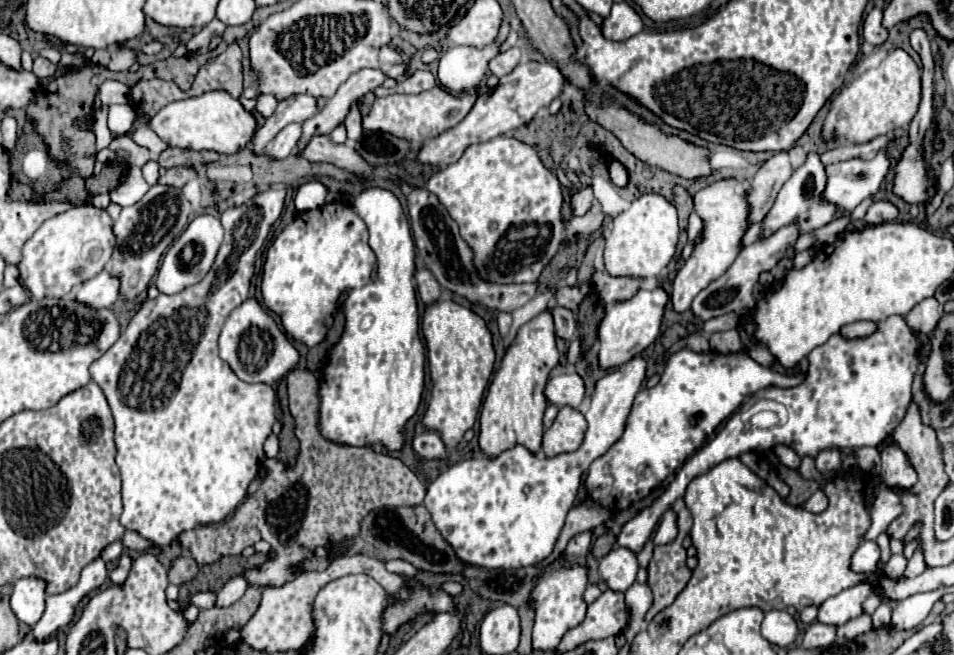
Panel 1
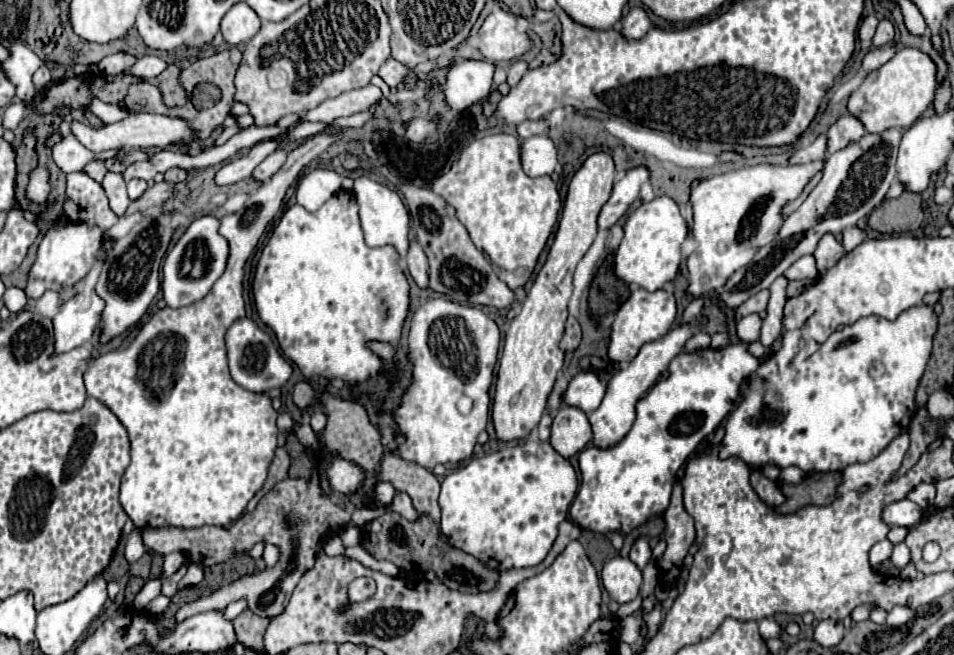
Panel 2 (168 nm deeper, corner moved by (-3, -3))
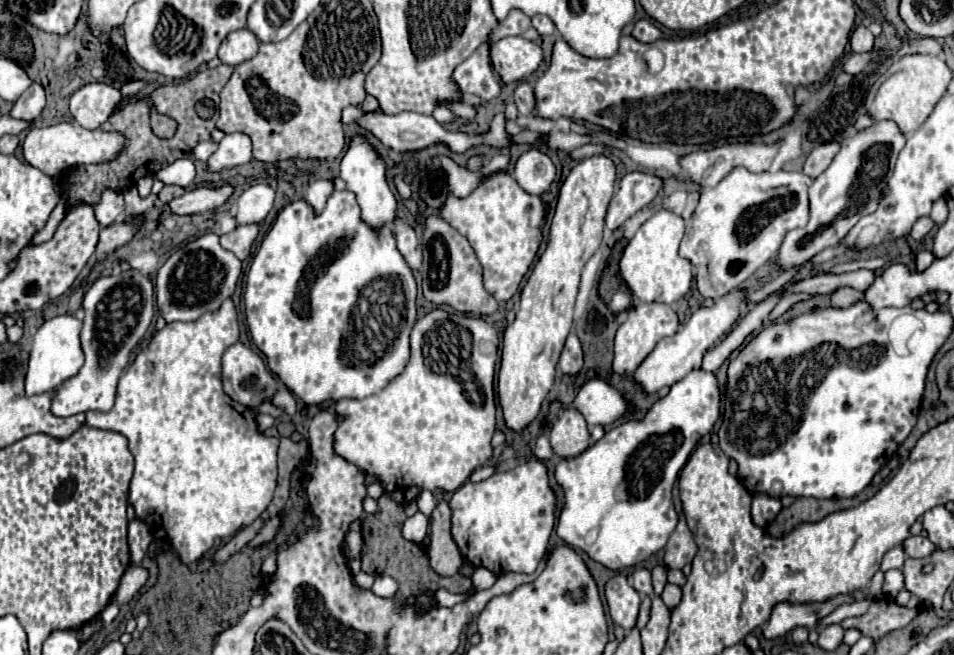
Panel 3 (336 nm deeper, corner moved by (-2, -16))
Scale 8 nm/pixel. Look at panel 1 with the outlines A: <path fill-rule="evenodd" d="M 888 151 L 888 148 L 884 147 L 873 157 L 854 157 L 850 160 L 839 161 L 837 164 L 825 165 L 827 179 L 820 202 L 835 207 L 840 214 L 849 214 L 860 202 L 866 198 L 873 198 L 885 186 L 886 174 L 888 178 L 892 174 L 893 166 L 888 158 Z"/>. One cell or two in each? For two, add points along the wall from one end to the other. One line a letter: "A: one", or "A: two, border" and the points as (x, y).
A: one

